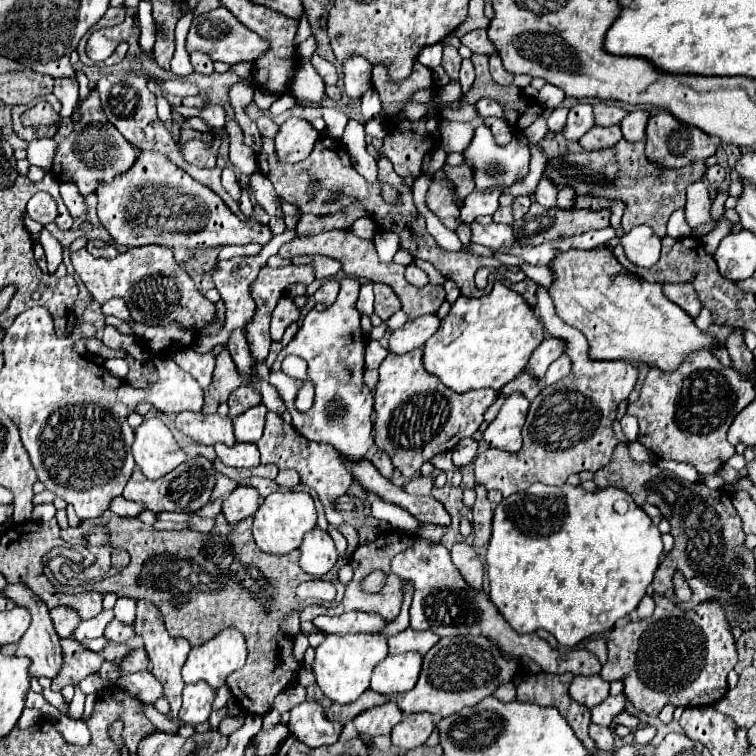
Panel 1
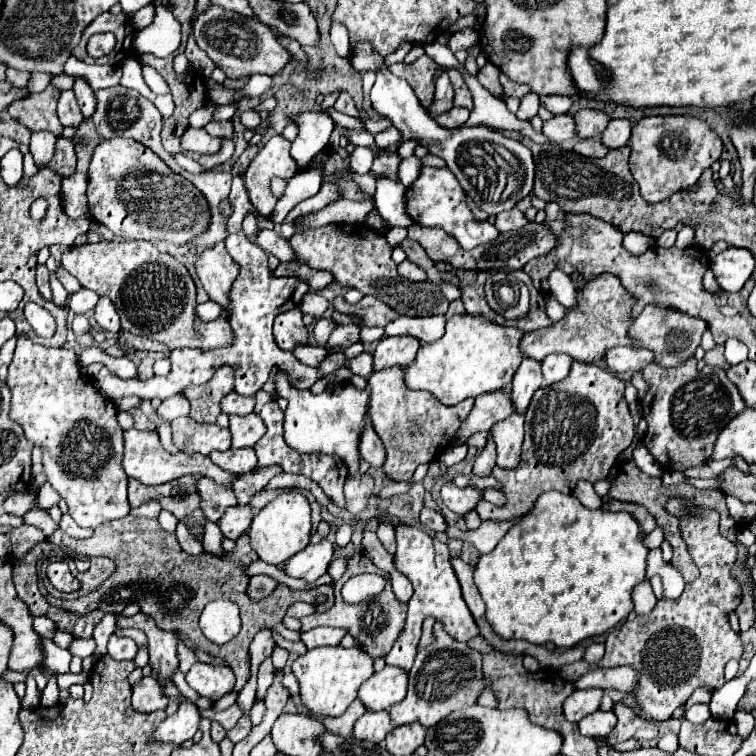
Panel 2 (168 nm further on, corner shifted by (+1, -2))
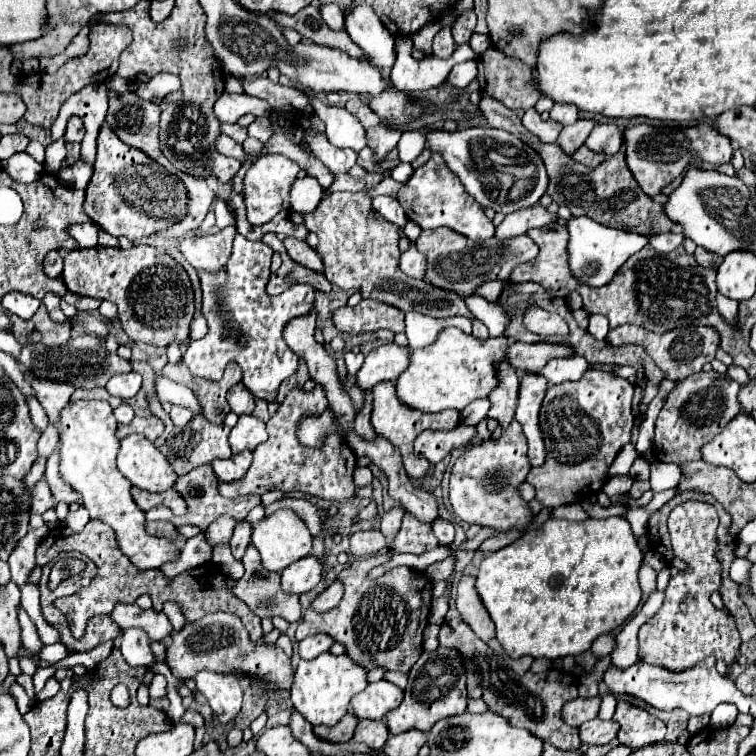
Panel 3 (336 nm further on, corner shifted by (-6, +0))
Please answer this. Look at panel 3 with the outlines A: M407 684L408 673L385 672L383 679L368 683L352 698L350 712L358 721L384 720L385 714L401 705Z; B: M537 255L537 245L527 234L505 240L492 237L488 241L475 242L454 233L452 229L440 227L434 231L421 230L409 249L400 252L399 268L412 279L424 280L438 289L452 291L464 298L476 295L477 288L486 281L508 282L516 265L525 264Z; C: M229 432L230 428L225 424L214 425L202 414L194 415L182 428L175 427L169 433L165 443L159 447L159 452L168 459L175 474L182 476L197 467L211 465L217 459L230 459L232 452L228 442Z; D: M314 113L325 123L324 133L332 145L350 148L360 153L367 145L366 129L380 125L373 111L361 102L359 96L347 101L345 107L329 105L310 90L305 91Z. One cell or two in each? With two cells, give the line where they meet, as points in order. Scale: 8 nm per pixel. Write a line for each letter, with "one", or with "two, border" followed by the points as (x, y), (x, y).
A: two, border (383, 680), (388, 680), (403, 690)
B: two, border (414, 243), (416, 248), (425, 257), (424, 279)
C: one
D: two, border (344, 108), (360, 122), (365, 130)

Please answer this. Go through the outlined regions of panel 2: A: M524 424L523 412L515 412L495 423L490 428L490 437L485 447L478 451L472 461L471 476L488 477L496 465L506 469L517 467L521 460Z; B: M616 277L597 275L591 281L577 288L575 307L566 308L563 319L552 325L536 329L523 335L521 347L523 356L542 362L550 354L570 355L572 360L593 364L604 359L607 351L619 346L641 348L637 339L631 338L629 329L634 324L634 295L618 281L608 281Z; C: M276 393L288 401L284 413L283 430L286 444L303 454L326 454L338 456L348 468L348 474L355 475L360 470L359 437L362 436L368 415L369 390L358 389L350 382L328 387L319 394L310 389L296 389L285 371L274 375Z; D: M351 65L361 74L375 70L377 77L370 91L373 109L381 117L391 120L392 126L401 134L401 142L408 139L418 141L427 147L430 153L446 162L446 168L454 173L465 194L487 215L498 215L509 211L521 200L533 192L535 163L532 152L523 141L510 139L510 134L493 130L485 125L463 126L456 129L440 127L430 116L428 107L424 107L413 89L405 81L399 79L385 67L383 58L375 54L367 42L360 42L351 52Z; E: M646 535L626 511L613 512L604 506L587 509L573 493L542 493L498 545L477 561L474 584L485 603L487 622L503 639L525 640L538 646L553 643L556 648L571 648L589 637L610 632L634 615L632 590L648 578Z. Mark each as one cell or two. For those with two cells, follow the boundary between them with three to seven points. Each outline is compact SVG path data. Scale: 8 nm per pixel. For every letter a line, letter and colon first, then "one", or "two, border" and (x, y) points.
A: two, border (490, 436), (495, 447), (495, 462), (497, 464)
B: one
C: one
D: one
E: one

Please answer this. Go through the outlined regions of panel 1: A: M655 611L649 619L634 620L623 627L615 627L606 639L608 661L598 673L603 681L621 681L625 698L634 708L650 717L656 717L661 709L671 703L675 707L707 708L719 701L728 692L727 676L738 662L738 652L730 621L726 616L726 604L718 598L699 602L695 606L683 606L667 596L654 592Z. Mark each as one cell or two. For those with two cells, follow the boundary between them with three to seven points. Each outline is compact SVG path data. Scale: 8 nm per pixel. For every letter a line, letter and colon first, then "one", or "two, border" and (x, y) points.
A: one

